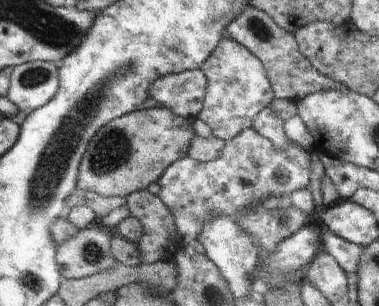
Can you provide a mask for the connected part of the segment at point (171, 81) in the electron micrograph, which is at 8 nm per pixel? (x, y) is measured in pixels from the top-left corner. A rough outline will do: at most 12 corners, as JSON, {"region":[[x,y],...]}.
{"region":[[200,69],[151,83],[149,97],[193,120],[203,109],[207,77]]}

